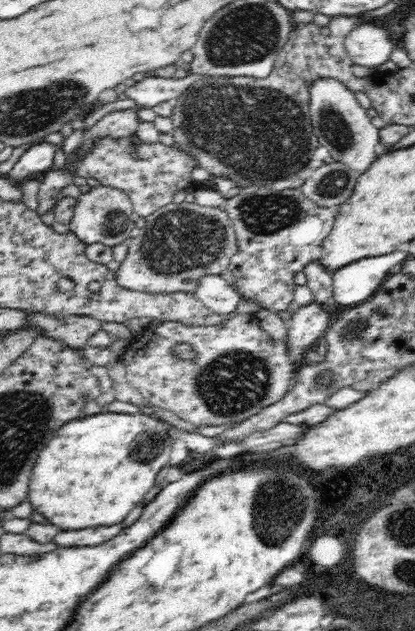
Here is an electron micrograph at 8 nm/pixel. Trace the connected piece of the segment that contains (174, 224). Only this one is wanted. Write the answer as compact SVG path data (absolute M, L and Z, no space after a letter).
M184 201L164 206L145 219L146 225L131 235L127 255L113 272L120 288L147 293L194 292L201 276L220 275L228 268L237 240L223 208L205 208Z

